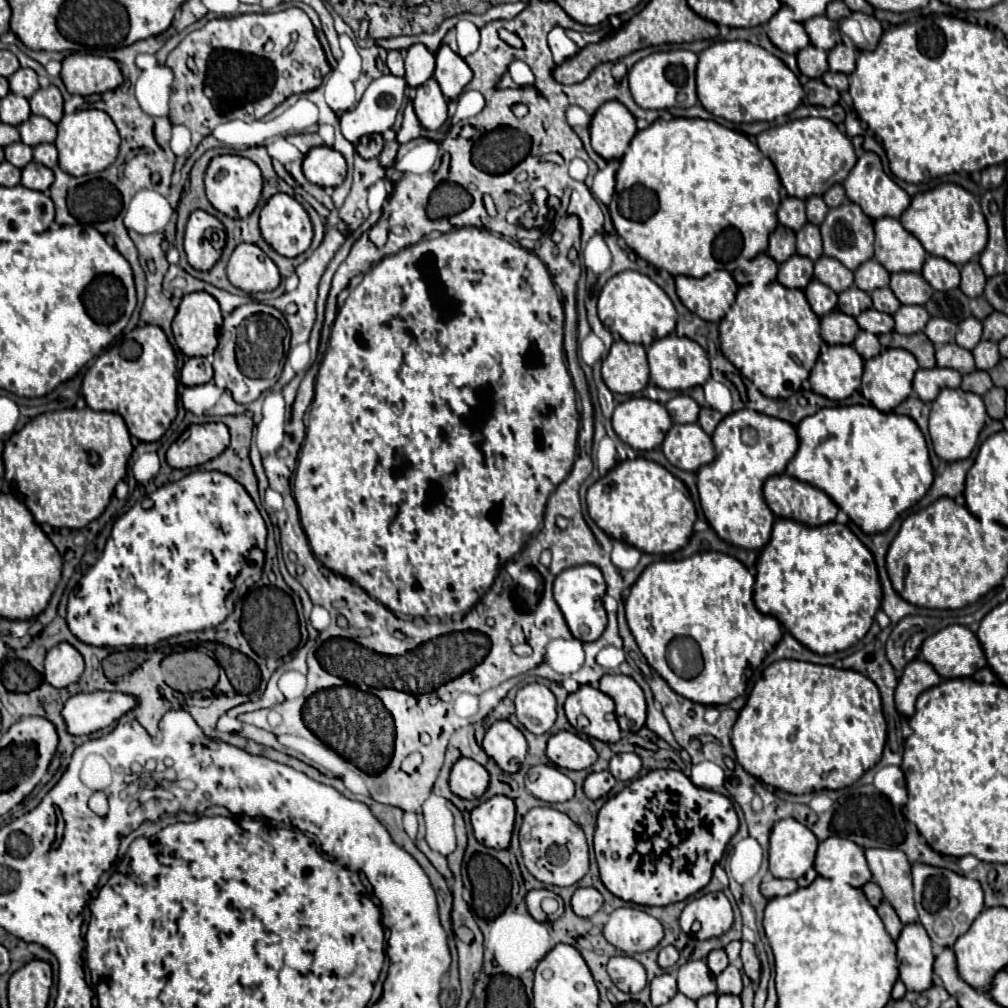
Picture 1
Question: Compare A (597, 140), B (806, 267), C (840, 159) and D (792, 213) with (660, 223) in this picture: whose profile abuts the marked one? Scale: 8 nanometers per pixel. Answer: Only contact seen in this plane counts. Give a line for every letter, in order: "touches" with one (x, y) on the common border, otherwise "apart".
A: touches (628, 145)
B: touches (778, 272)
C: touches (772, 163)
D: touches (777, 208)

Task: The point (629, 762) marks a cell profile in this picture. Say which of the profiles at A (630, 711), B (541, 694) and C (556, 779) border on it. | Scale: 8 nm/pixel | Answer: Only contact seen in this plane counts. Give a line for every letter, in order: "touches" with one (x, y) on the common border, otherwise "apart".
A: apart
B: apart
C: apart

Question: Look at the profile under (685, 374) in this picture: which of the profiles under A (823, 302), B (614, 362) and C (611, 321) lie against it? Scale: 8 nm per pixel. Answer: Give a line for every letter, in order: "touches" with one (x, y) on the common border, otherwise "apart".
A: apart
B: touches (648, 365)
C: touches (660, 338)

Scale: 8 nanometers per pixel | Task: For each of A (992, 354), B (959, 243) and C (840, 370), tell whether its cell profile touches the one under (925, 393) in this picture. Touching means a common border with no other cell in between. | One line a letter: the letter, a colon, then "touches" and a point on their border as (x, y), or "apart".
A: apart
B: apart
C: apart

